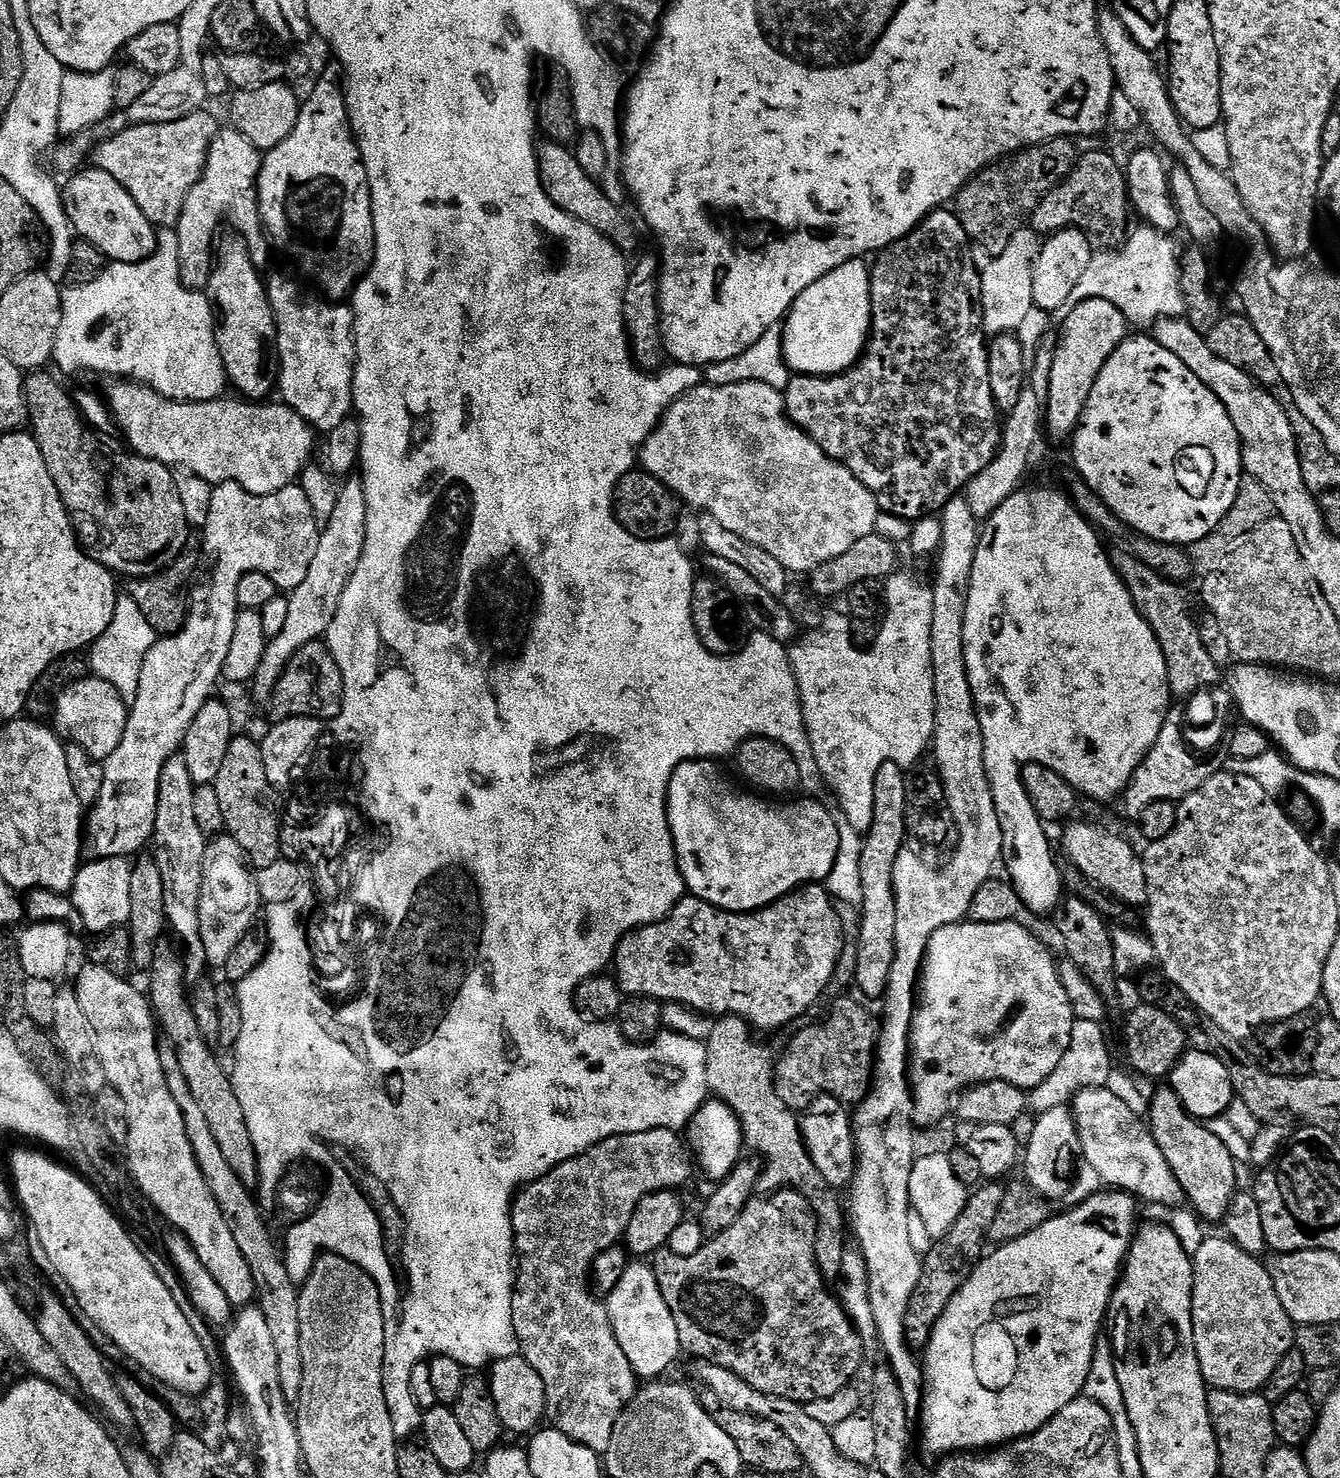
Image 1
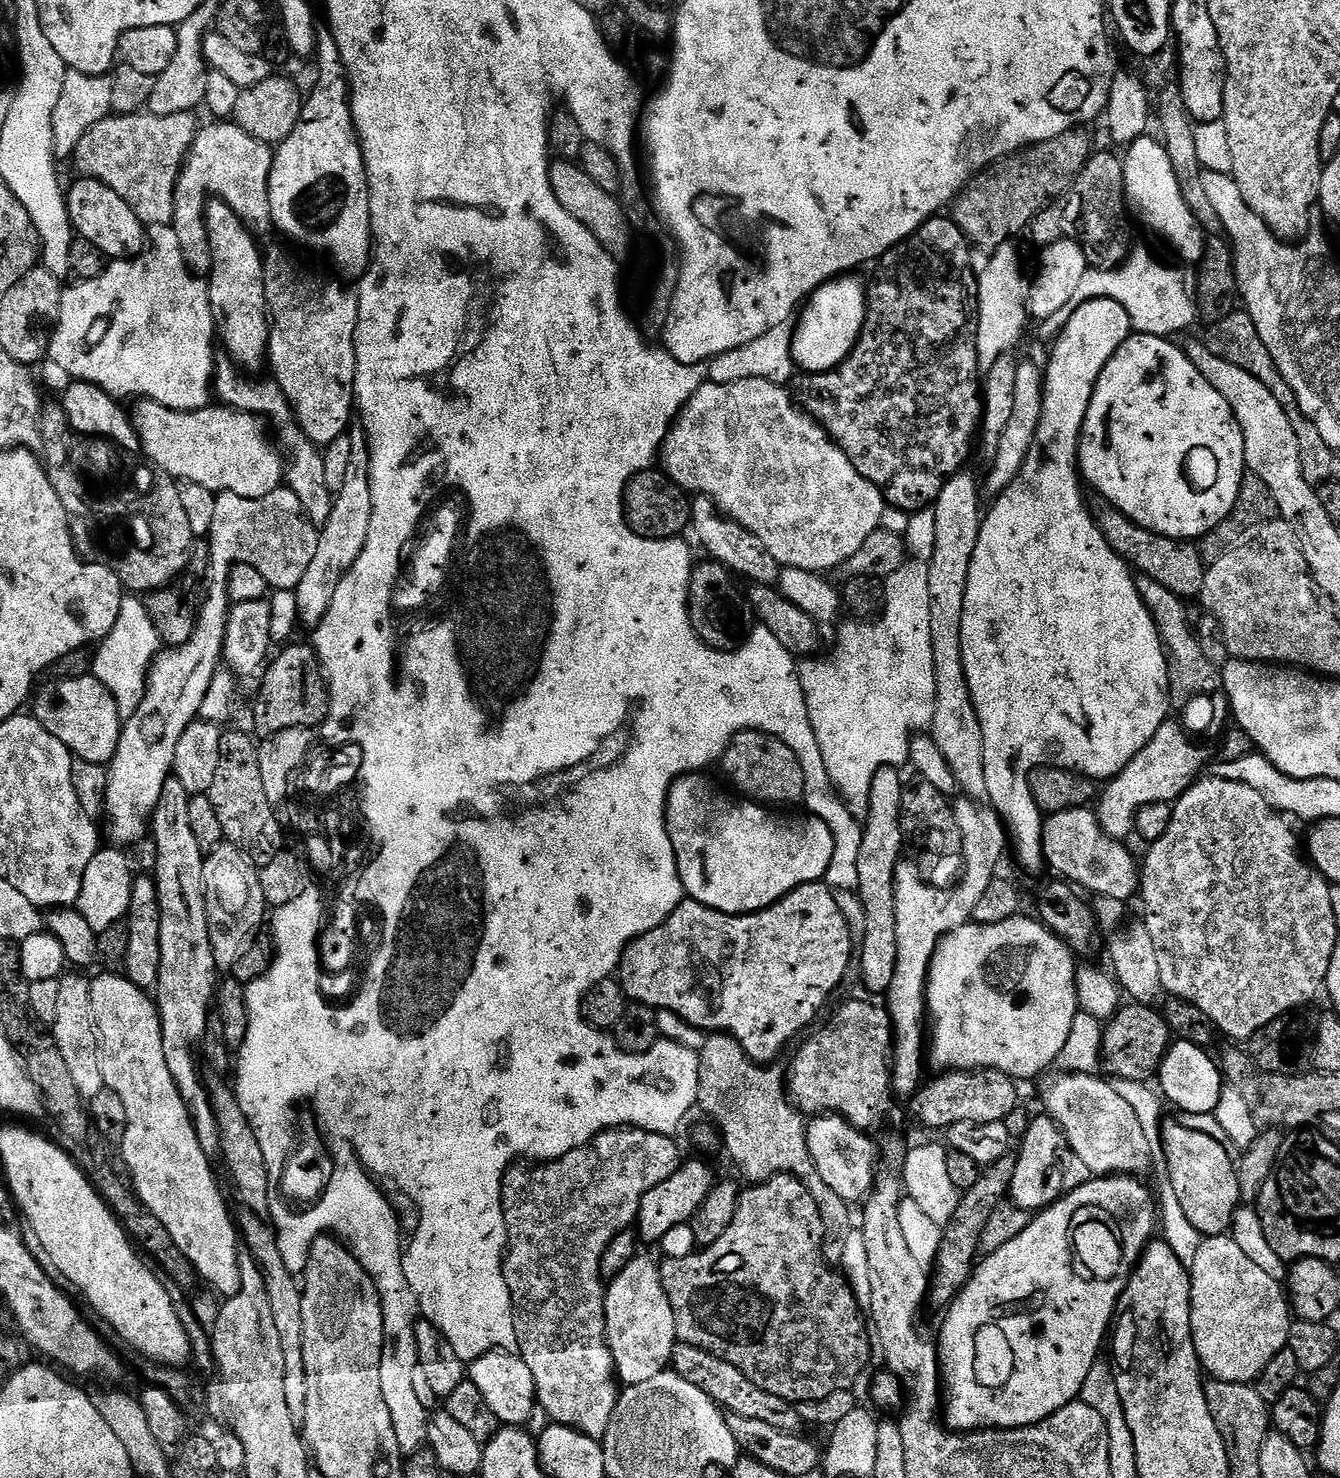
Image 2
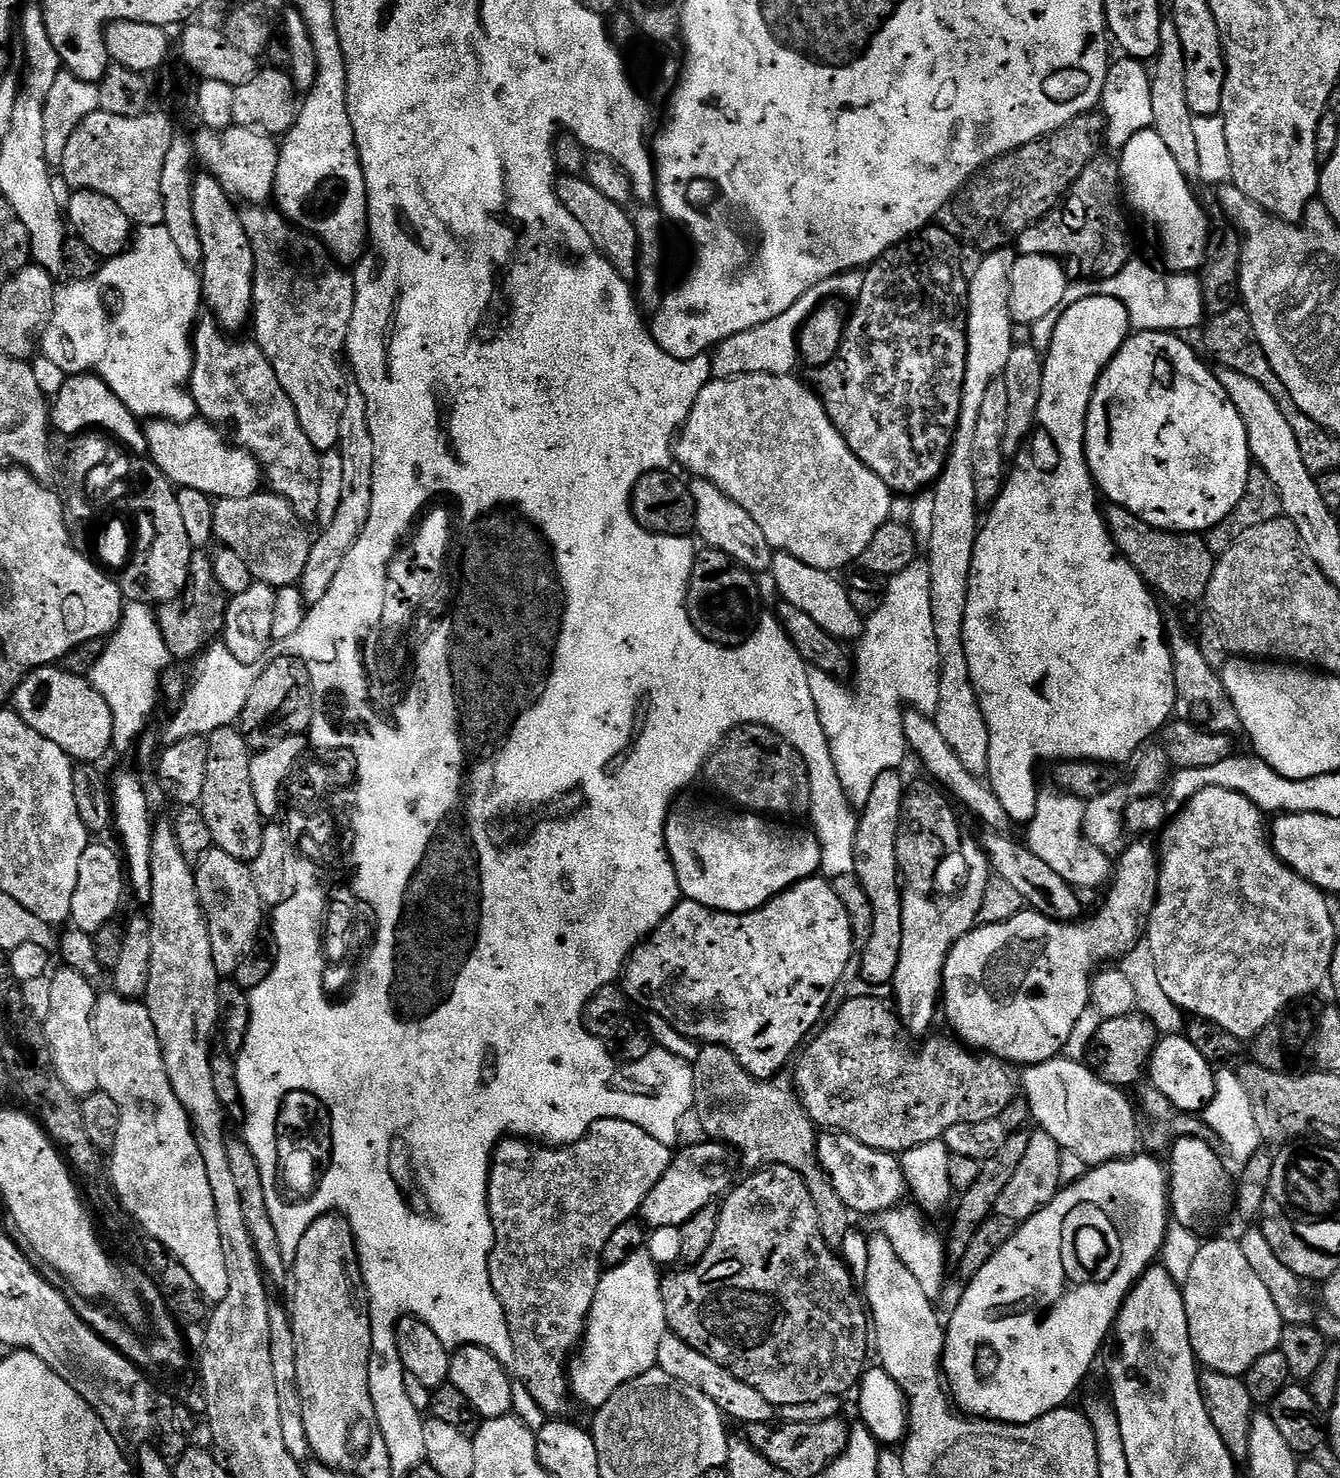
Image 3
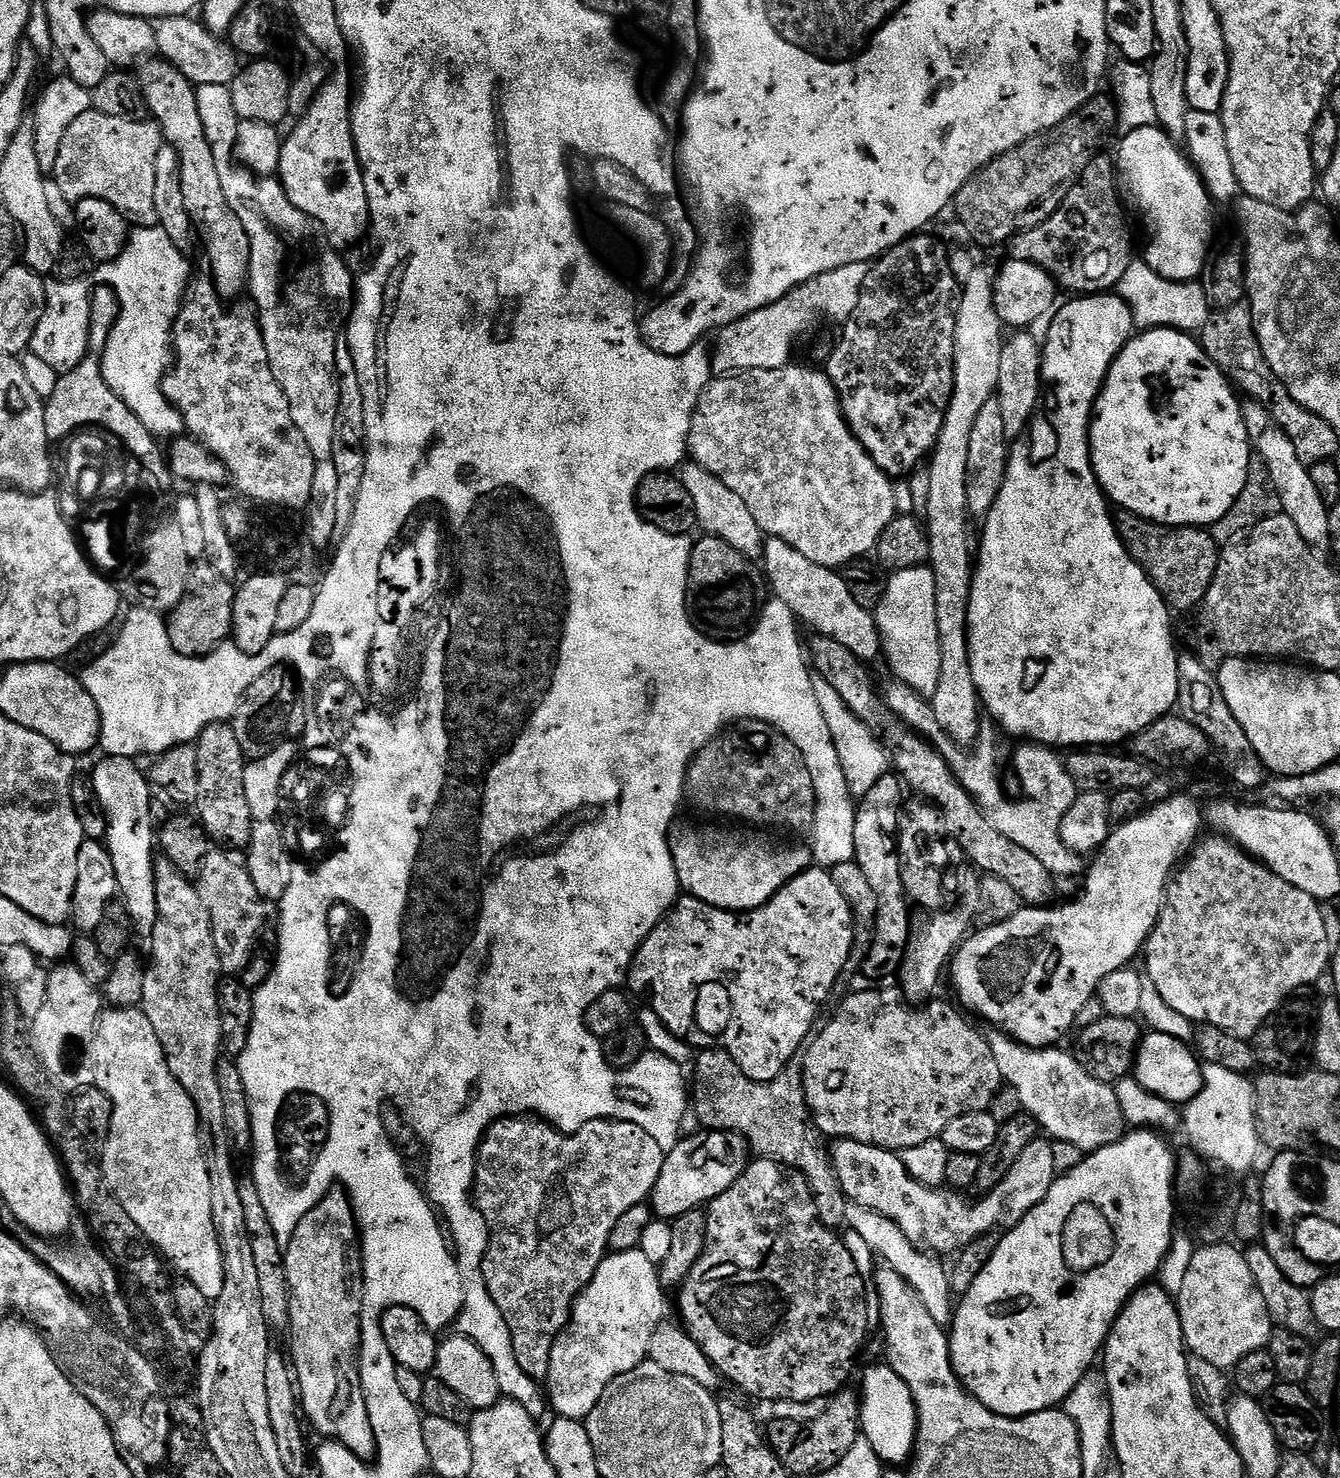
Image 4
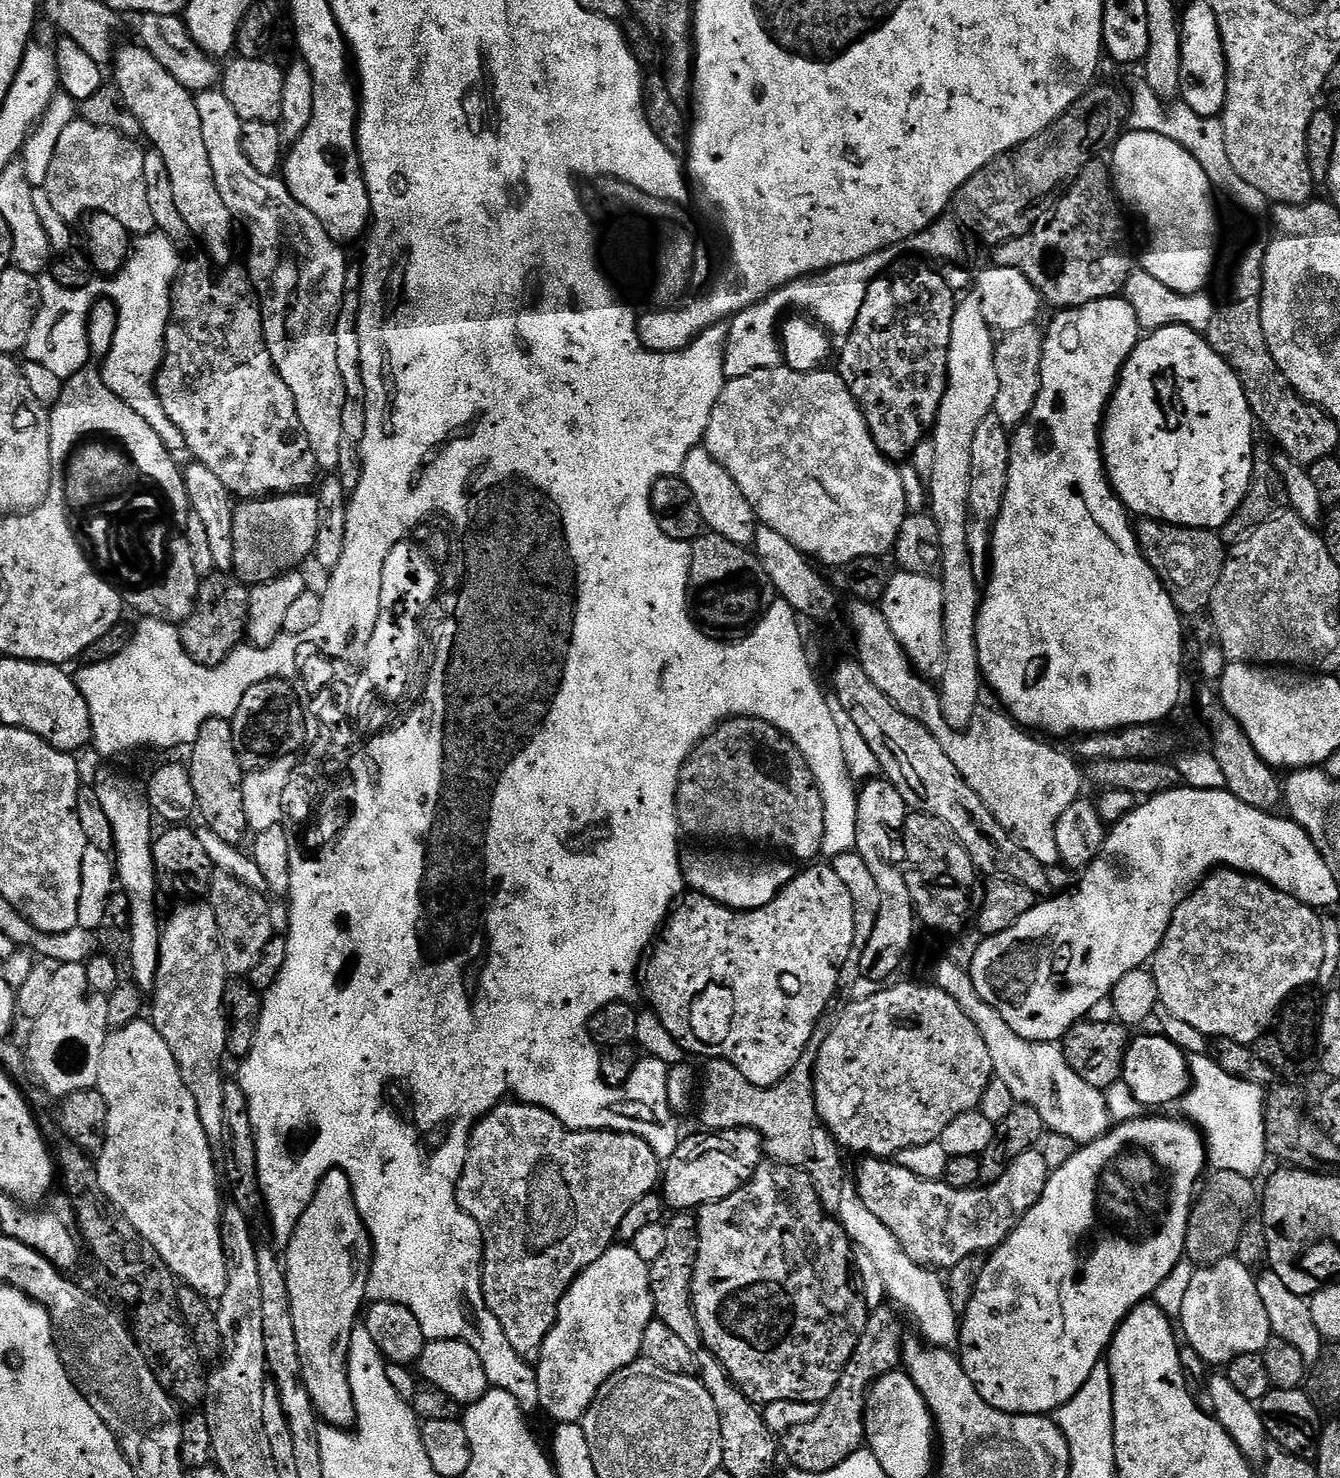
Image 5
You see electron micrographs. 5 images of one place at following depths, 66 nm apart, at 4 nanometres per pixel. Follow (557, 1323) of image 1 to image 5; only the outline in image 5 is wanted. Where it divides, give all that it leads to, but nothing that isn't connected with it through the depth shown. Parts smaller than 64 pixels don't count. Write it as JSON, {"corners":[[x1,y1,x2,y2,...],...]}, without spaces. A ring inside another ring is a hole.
{"corners":[[502,1102,476,1123,468,1143,466,1166,462,1170,460,1181,456,1187,456,1201,460,1203,460,1209,469,1212,474,1218,474,1222,480,1227,480,1233,484,1239,484,1262,482,1265,484,1297,488,1303,488,1308,494,1314,494,1318,498,1318,502,1330,506,1330,506,1338,510,1342,514,1354,518,1354,529,1362,540,1359,540,1347,544,1345,546,1334,550,1334,550,1330,558,1318,560,1303,567,1294,568,1288,589,1266,598,1262,598,1258,602,1258,602,1254,606,1254,608,1248,613,1247,622,1226,622,1218,626,1218,630,1206,634,1206,634,1202,638,1202,638,1198,653,1195,655,1188,652,1187,655,1184,657,1187,661,1183,662,1160,656,1157,656,1152,650,1145,648,1140,638,1138,627,1130,623,1132,609,1132,607,1130,586,1132,568,1128,561,1120,554,1118,554,1114,550,1114,545,1108,540,1108,536,1104]]}

